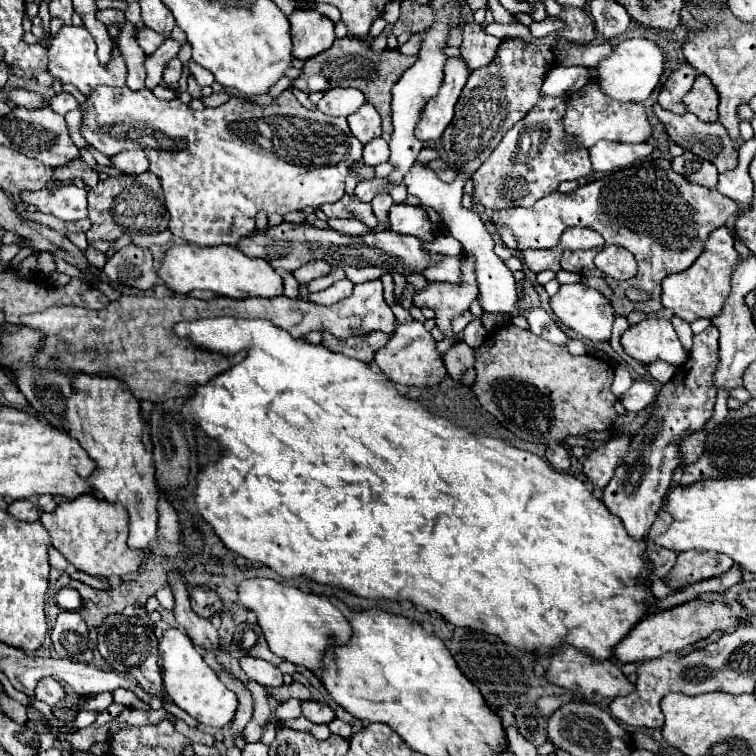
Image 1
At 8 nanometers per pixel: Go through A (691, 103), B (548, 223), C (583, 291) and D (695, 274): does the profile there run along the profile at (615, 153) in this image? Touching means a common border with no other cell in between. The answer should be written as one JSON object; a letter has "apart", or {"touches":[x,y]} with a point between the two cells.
{"A":"apart","B":{"touches":[629,166]},"C":"apart","D":"apart"}

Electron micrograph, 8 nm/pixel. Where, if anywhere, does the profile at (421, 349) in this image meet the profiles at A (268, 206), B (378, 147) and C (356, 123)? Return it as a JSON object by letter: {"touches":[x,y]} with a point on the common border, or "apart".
{"A":"apart","B":"apart","C":"apart"}

